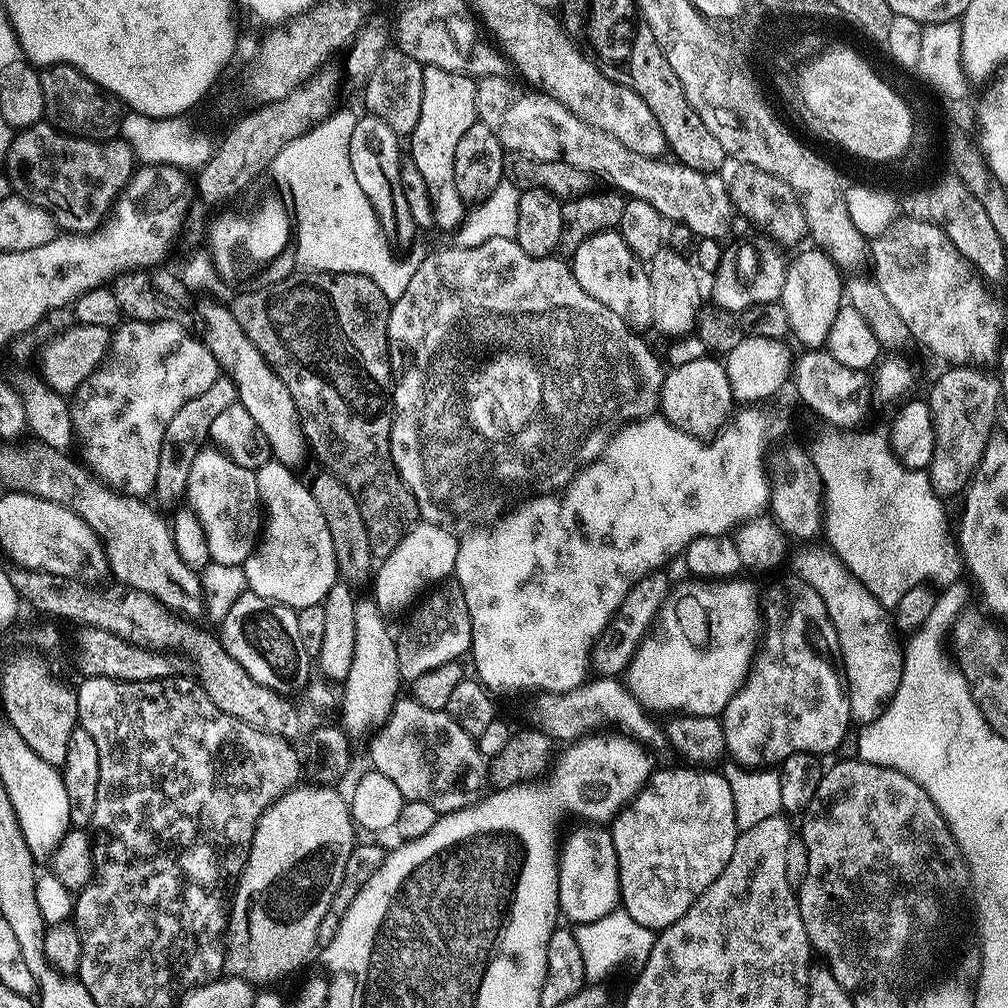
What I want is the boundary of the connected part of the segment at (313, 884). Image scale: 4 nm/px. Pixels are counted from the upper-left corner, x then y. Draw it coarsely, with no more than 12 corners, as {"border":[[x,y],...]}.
{"border":[[349,801],[265,810],[230,900],[224,972],[268,986],[313,959],[350,850]]}

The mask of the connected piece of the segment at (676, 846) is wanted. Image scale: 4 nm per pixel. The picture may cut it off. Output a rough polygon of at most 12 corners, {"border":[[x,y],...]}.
{"border":[[653,771],[610,824],[620,904],[678,922],[726,870],[730,782]]}

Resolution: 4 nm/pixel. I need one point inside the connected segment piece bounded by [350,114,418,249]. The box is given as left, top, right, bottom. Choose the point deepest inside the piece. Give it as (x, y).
(375, 154)

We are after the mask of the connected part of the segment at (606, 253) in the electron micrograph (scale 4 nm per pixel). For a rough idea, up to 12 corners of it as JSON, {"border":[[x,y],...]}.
{"border":[[619,231],[571,253],[578,286],[633,330],[653,327],[645,261]]}

